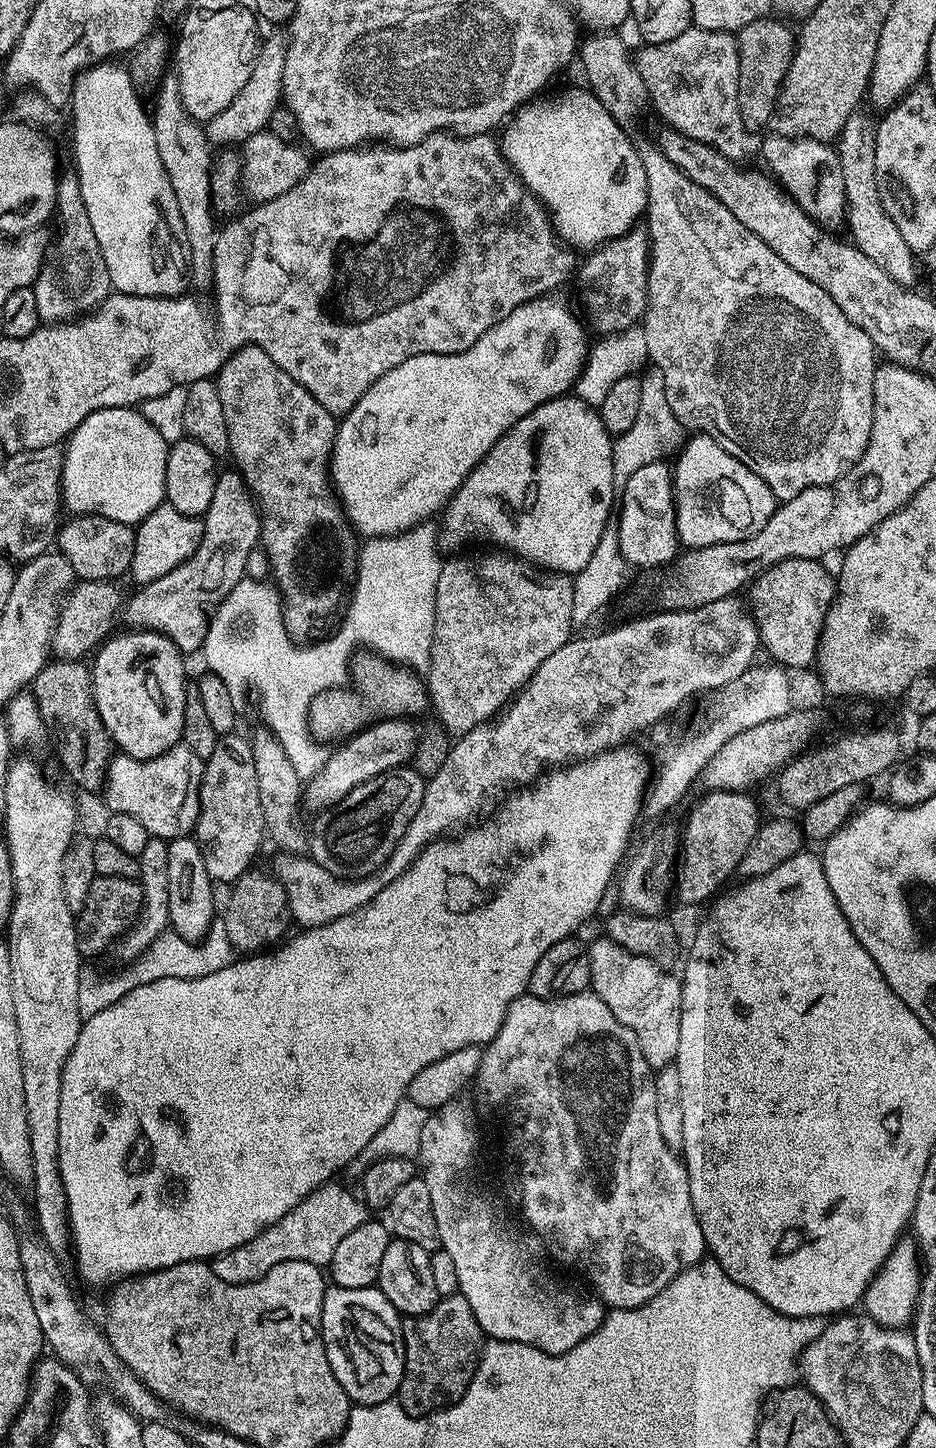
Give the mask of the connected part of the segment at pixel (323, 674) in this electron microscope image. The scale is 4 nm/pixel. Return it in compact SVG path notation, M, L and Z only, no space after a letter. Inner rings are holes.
M432 522L415 524L413 528L400 532L397 536L373 536L363 541L358 552L356 574L350 585L350 595L343 609L344 621L333 636L328 636L317 644L292 639L284 625L279 591L264 580L240 580L238 586L234 586L234 590L226 594L224 601L212 613L202 649L205 664L203 667L222 678L222 682L226 682L230 698L234 698L238 706L244 704L248 691L256 692L256 700L260 703L260 716L264 719L263 727L278 738L282 750L286 750L286 758L300 775L301 781L306 782L314 774L318 774L330 753L308 728L310 702L314 702L318 694L328 689L337 689L349 683L350 665L354 660L352 651L355 648L364 648L360 650L367 650L417 674L427 673L434 638L438 574L442 563L440 533L437 525L434 525Z

